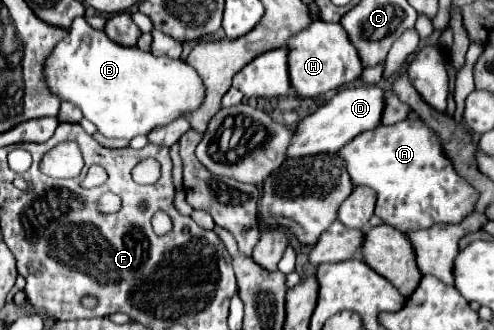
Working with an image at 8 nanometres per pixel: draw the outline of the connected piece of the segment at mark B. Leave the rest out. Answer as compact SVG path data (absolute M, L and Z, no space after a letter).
M75 18L67 36L53 48L43 68L43 82L61 102L71 102L83 112L83 118L93 122L103 136L131 140L137 134L147 134L155 126L163 126L179 118L179 114L195 110L203 100L203 84L197 72L183 60L155 58L139 48L127 48L109 40L103 30L91 28L85 18Z

